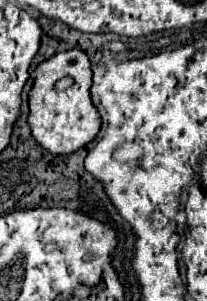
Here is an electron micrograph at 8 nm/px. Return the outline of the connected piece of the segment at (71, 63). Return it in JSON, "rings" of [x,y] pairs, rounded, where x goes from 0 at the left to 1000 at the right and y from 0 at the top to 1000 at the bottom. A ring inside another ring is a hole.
{"rings":[[[382,159],[285,173],[169,226],[169,272],[140,306],[140,392],[130,392],[130,405],[150,425],[150,452],[237,512],[266,512],[266,518],[353,512],[353,505],[391,498],[411,478],[430,478],[478,445],[488,392],[440,339],[430,286],[440,286],[430,193]],[[304,252],[343,252],[362,272],[324,299],[275,306],[266,272]]]}

